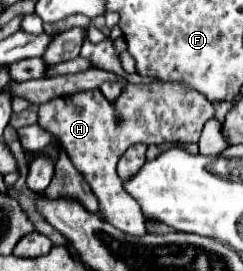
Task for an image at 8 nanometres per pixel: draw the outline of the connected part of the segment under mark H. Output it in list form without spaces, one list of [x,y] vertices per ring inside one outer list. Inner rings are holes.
[[[165,81],[137,83],[137,85],[127,83],[115,105],[111,105],[99,89],[79,91],[79,95],[65,95],[63,99],[51,99],[51,103],[39,105],[39,125],[45,131],[49,131],[55,141],[61,143],[61,147],[65,149],[71,163],[83,173],[83,177],[87,179],[87,183],[91,185],[93,193],[97,195],[97,199],[101,203],[101,211],[103,211],[101,215],[105,215],[103,219],[129,235],[145,235],[145,217],[139,211],[139,203],[135,203],[135,199],[131,199],[131,195],[127,195],[121,187],[121,179],[115,171],[119,157],[135,143],[145,143],[145,145],[151,145],[151,143],[197,143],[203,125],[213,115],[215,115],[215,105],[211,101],[207,101],[205,95],[201,95],[199,91],[193,91],[193,87],[187,87],[187,83],[165,83]],[[117,115],[123,115],[125,121],[117,123]]]

